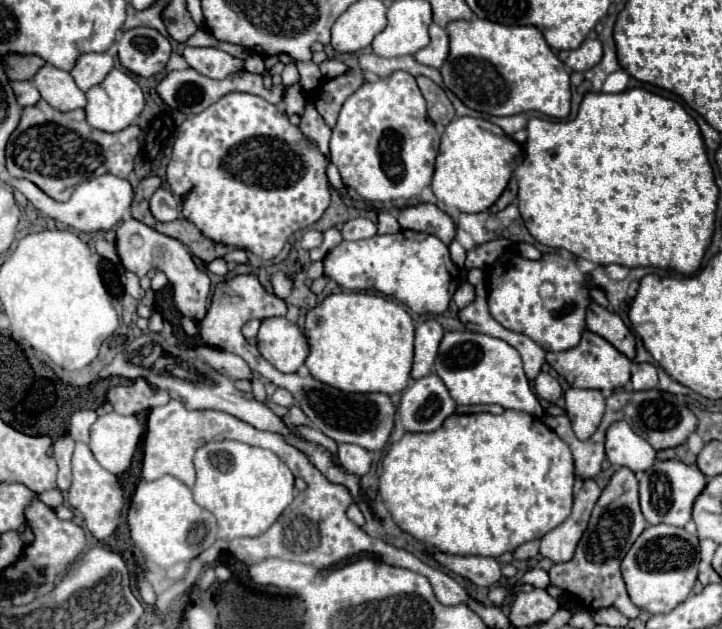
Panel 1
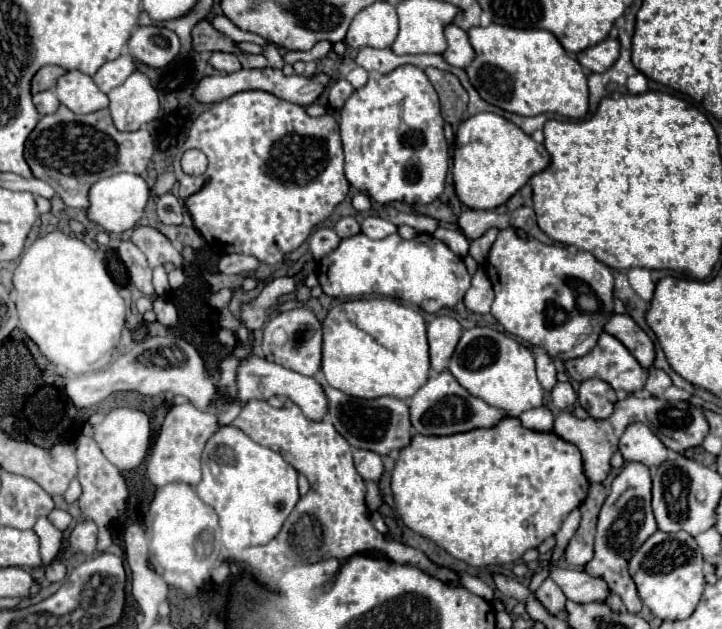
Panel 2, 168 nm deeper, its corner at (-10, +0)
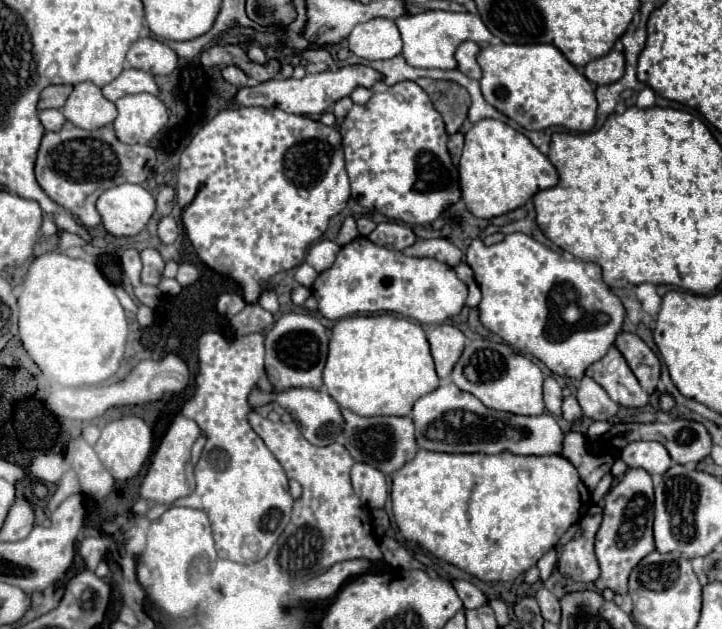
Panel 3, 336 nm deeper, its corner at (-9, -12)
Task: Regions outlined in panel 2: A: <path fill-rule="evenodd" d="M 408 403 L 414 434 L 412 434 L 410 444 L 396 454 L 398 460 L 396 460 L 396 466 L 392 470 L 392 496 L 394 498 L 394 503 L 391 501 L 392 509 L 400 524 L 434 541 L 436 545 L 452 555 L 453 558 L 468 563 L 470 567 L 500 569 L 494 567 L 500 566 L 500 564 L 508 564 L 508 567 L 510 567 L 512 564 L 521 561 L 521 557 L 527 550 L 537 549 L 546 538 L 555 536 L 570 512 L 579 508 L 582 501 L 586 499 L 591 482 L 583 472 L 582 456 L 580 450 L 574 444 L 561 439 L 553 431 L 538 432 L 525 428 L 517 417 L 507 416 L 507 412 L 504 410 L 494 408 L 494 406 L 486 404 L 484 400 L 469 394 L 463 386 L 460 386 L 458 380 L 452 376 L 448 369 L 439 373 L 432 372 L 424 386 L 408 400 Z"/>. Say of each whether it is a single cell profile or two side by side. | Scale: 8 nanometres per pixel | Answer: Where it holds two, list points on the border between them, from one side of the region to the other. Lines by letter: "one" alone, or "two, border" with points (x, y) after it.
A: two, border (507, 416), (490, 427), (474, 427), (455, 434), (426, 435), (414, 433)

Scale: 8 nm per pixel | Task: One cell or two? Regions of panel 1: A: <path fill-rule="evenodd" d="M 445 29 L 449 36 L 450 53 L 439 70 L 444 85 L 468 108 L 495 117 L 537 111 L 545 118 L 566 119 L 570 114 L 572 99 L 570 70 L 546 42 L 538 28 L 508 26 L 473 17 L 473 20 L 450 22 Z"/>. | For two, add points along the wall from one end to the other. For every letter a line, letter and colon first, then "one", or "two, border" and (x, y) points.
A: one

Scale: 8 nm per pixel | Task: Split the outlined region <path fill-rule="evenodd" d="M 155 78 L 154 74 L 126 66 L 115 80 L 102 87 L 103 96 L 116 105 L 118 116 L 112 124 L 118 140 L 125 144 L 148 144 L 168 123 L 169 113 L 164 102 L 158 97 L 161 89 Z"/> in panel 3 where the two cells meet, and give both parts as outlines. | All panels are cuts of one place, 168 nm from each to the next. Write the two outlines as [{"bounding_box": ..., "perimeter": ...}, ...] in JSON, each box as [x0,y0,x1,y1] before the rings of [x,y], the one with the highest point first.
[{"bounding_box":[102,66,161,102],"perimeter":[[[126,66],[115,80],[102,87],[103,96],[111,102],[131,94],[148,93],[158,96],[161,89],[155,78],[154,74]]]},{"bounding_box":[112,93,169,144],"perimeter":[[[148,93],[131,94],[119,98],[114,104],[118,110],[116,120],[112,122],[115,135],[118,136],[118,140],[125,144],[150,143],[150,140],[154,140],[155,136],[164,130],[169,120],[166,105],[155,95]]]}]

